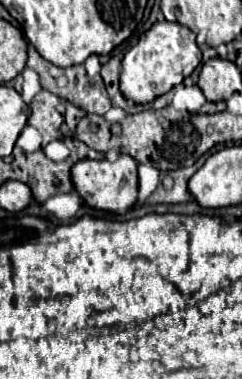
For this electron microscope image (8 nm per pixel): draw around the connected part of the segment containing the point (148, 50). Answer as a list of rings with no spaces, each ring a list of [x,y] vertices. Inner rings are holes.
[[[159,21],[125,53],[121,65],[121,93],[133,103],[151,103],[155,97],[165,95],[171,87],[179,85],[199,63],[201,51],[195,43],[195,33],[185,25]]]

